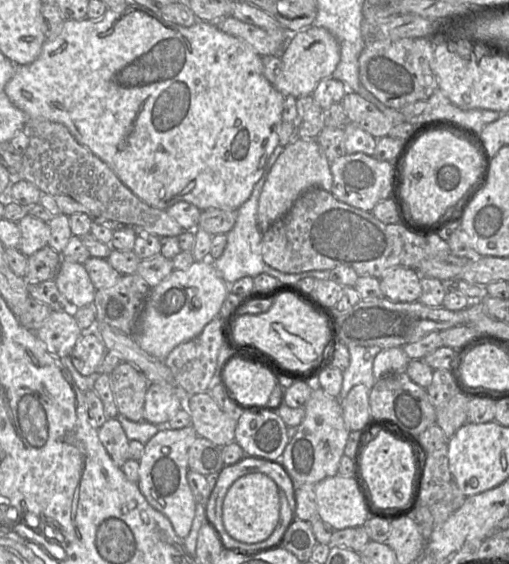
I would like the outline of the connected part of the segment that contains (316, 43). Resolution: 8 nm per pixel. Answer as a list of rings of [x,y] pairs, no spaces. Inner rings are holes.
[[[310,26],[290,34],[286,47],[280,53],[282,72],[274,87],[284,96],[292,95],[300,98],[311,95],[322,79],[332,77],[340,61],[340,55],[337,39],[323,27]]]

